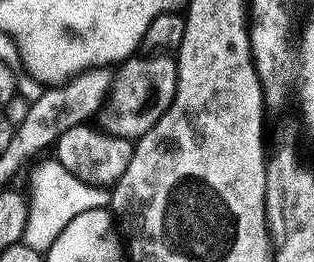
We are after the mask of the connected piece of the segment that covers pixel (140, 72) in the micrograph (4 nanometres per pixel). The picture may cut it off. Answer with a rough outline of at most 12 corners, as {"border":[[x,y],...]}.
{"border":[[168,53],[119,64],[98,123],[138,140],[170,109],[178,85]]}

